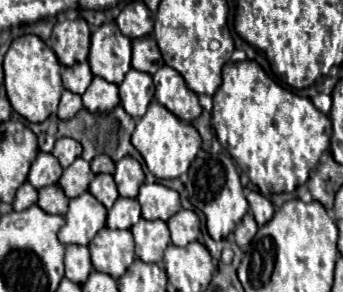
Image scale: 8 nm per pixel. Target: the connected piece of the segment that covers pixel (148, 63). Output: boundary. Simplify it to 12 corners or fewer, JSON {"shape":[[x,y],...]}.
{"shape":[[152,35],[132,39],[132,67],[156,73],[164,65]]}

